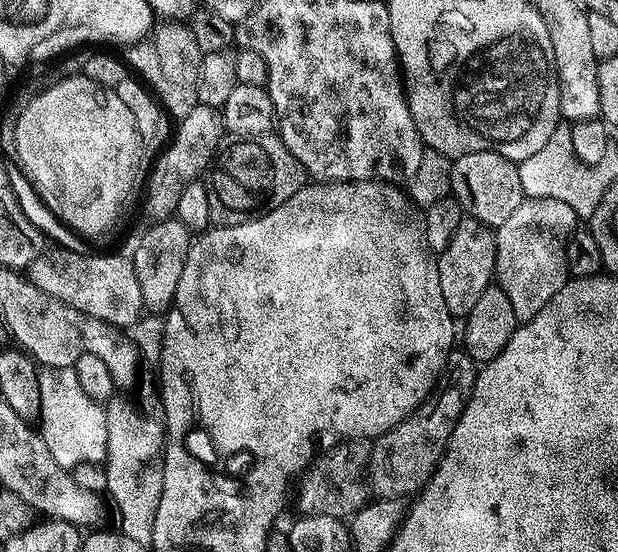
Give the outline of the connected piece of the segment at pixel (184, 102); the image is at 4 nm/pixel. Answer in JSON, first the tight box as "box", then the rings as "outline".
{"box":[125,20,204,118],"outline":[[[163,20],[155,24],[145,41],[138,41],[137,44],[129,46],[125,53],[126,65],[145,82],[171,118],[186,117],[188,111],[198,106],[198,84],[204,54],[200,51],[196,35],[192,35],[189,24]]]}

